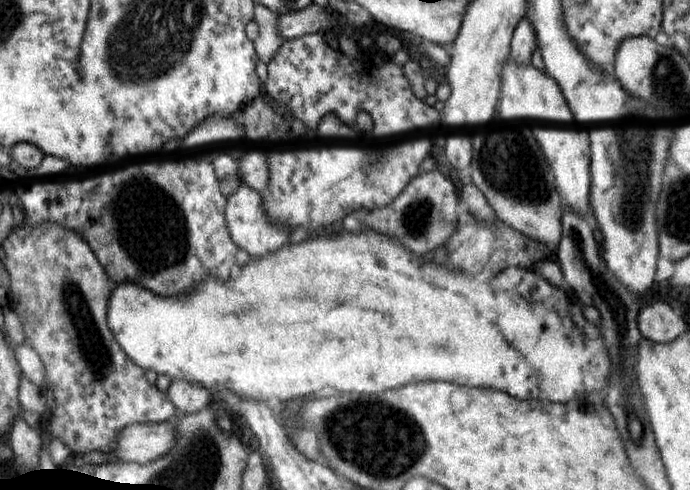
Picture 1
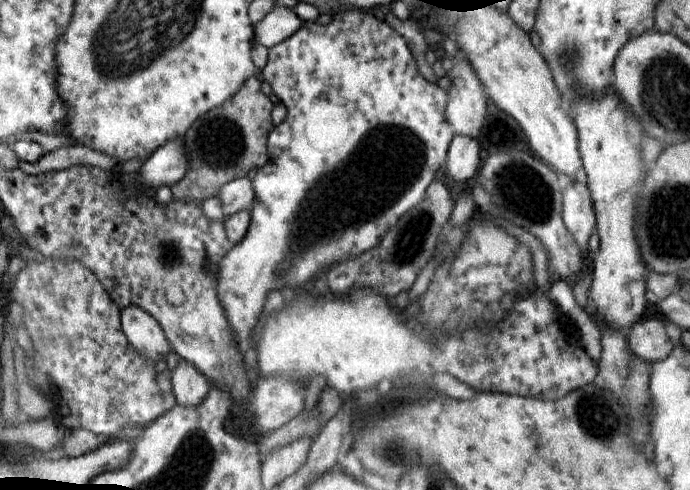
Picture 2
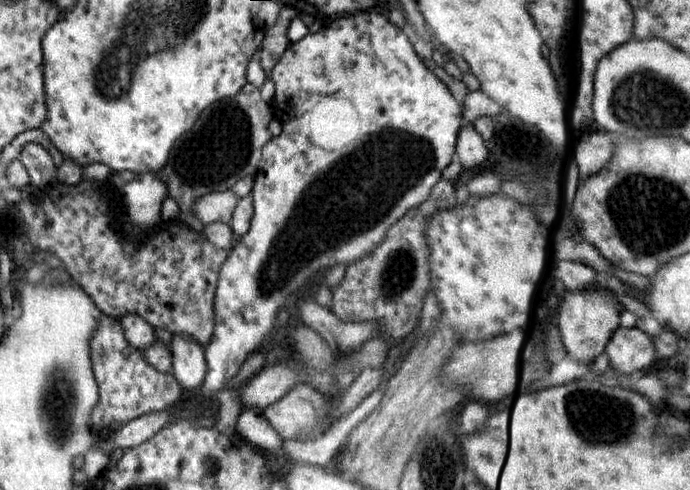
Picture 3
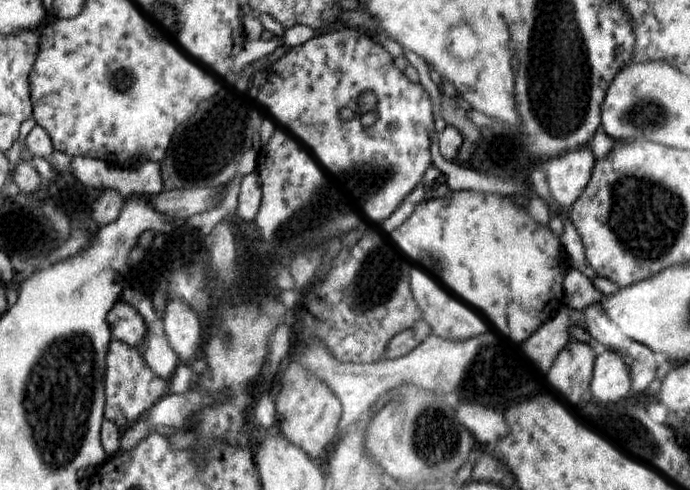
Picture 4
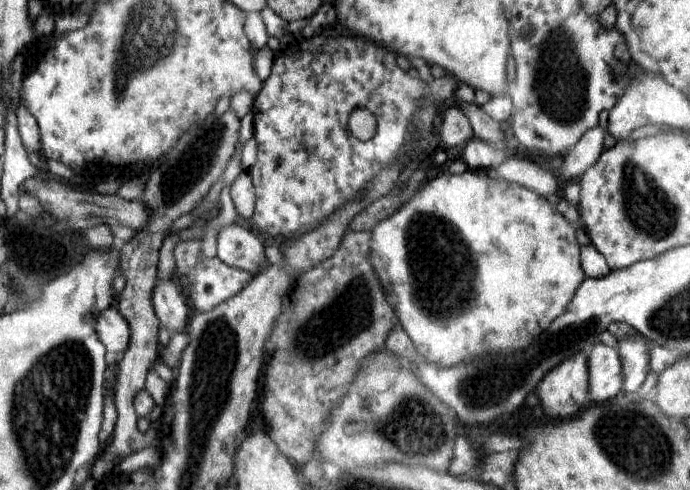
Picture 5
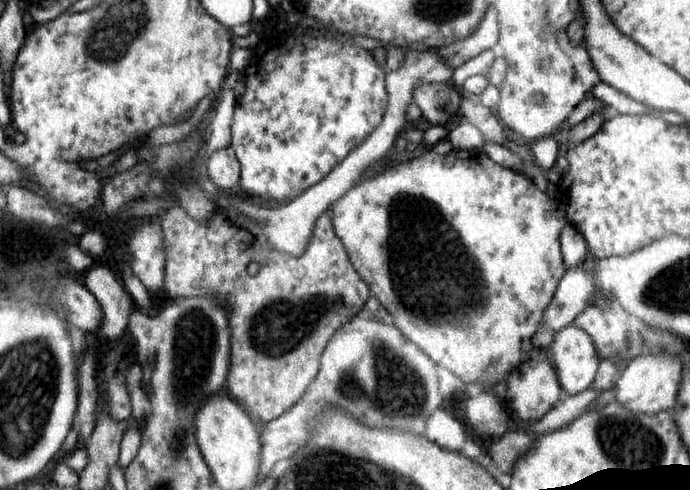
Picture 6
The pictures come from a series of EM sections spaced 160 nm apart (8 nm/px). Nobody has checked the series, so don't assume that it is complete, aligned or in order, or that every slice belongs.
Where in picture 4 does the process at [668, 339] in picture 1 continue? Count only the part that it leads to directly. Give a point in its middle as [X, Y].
[611, 381]

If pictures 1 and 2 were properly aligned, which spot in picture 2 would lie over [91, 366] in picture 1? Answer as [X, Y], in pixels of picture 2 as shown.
[92, 376]

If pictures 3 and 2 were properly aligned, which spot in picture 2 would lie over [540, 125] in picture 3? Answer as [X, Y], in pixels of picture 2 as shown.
[525, 122]

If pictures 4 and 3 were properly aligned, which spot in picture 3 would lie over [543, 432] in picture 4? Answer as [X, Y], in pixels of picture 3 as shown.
[524, 443]

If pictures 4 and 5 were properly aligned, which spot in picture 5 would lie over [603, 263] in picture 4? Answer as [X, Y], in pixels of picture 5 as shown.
[613, 251]

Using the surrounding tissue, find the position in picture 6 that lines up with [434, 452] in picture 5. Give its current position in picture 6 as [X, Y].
[418, 432]

